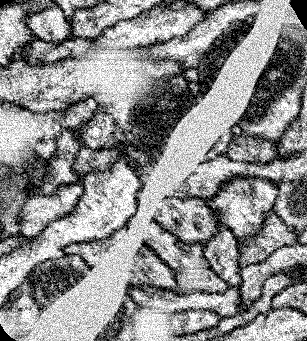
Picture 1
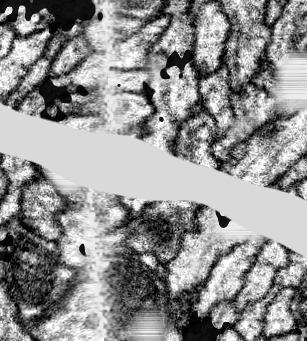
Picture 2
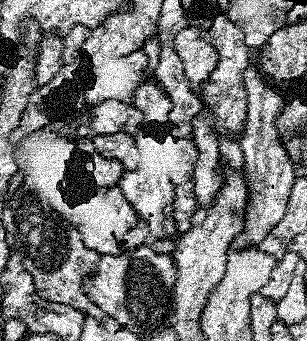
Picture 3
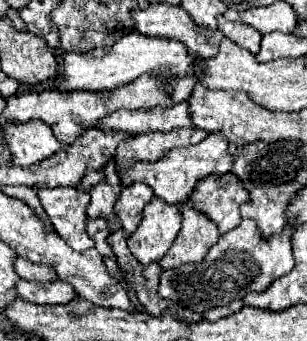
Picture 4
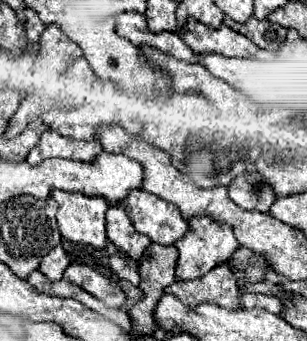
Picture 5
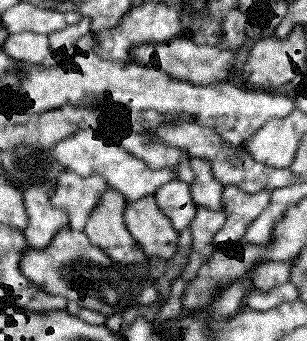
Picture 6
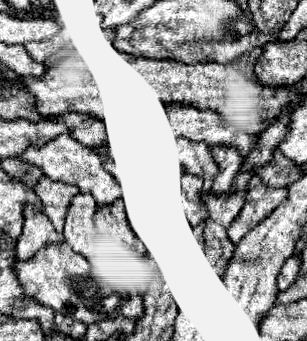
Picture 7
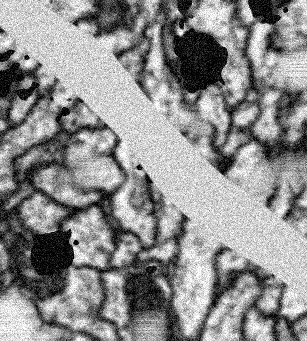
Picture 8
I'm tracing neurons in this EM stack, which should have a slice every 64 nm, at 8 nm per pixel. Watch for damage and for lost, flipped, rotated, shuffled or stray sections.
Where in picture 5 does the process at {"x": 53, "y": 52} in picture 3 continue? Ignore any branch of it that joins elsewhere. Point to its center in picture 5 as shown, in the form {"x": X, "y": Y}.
{"x": 82, "y": 275}

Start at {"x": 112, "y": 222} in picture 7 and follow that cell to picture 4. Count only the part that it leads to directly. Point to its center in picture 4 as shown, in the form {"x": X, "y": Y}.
{"x": 162, "y": 222}

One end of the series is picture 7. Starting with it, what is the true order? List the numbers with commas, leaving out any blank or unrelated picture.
7, 6, 4, 3, 8, 2, 1, 5

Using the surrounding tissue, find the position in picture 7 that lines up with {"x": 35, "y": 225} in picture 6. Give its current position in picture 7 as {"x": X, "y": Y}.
{"x": 25, "y": 228}

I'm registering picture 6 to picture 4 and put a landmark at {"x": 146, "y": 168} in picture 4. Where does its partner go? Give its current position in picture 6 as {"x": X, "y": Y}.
{"x": 160, "y": 168}

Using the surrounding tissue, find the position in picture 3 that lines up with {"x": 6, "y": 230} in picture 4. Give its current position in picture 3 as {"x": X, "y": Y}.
{"x": 112, "y": 17}

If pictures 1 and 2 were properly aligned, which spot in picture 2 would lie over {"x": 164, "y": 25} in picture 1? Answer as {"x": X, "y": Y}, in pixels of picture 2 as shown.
{"x": 210, "y": 304}

